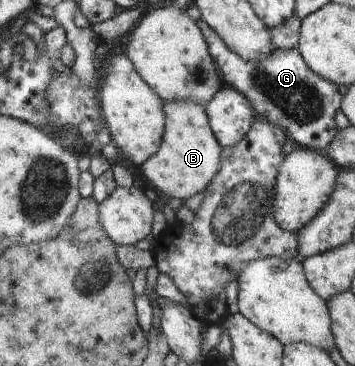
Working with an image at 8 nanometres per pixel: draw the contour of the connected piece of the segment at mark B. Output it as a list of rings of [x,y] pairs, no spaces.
[[[178,100],[163,104],[165,128],[158,151],[142,165],[144,177],[160,193],[172,199],[186,201],[206,189],[220,171],[222,148],[211,130],[205,107],[194,102]]]

